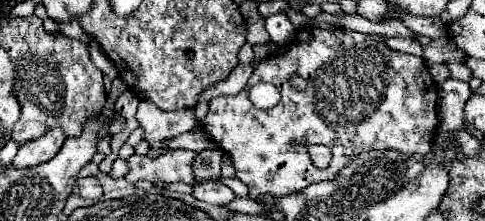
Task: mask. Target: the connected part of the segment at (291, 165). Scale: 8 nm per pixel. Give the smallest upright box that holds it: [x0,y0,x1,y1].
[203,27,439,199]

